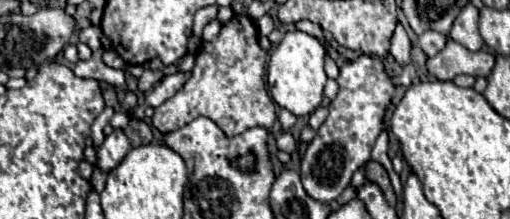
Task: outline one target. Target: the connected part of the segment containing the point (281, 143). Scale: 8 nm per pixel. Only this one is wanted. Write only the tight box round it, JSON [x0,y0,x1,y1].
[277,132,297,154]

